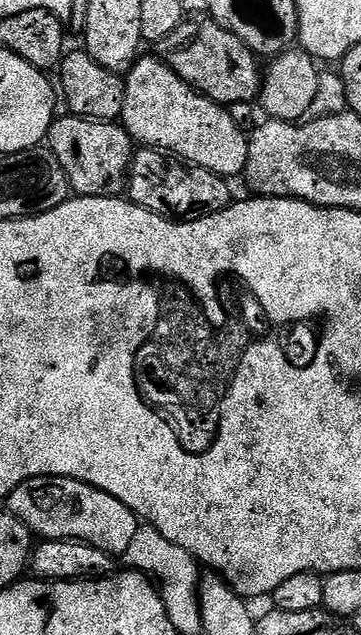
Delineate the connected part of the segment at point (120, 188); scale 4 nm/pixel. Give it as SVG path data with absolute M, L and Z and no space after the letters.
M60 115L53 120L46 141L58 163L62 163L69 190L75 196L119 197L125 192L128 168L134 156L134 142L123 124Z

